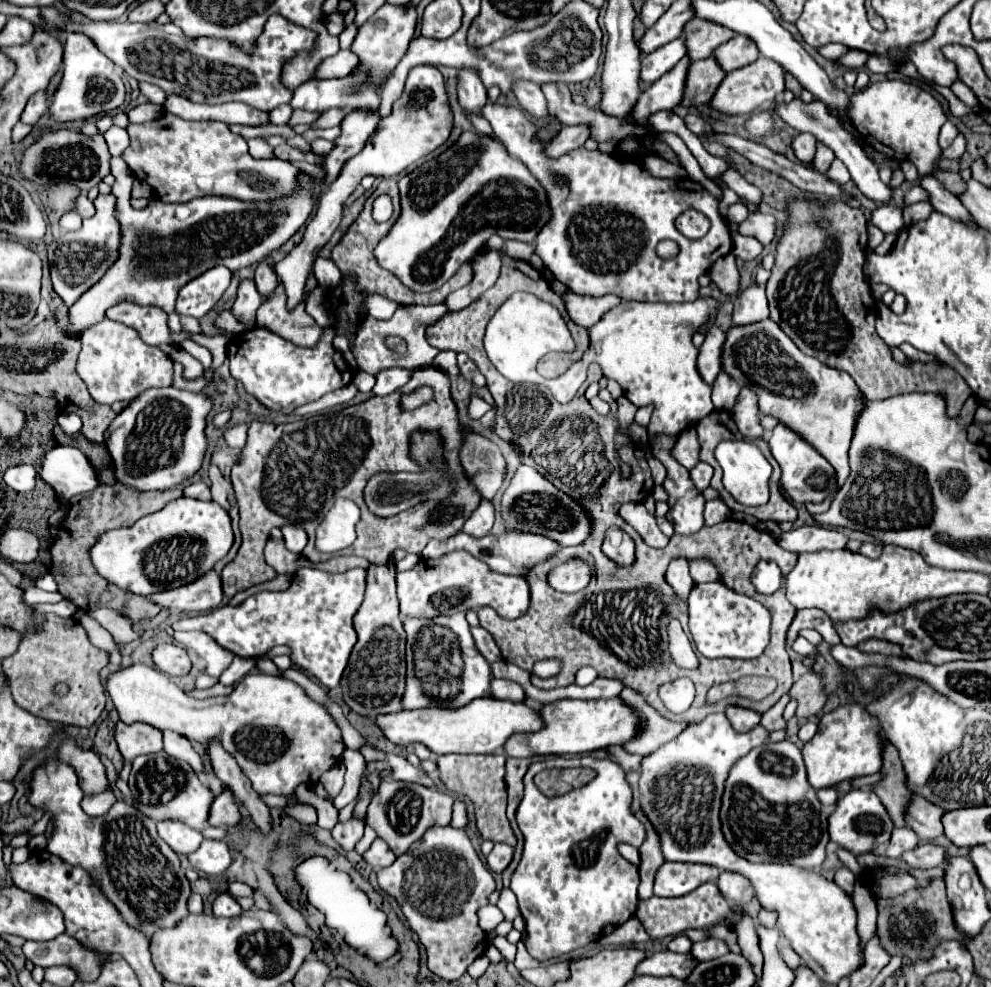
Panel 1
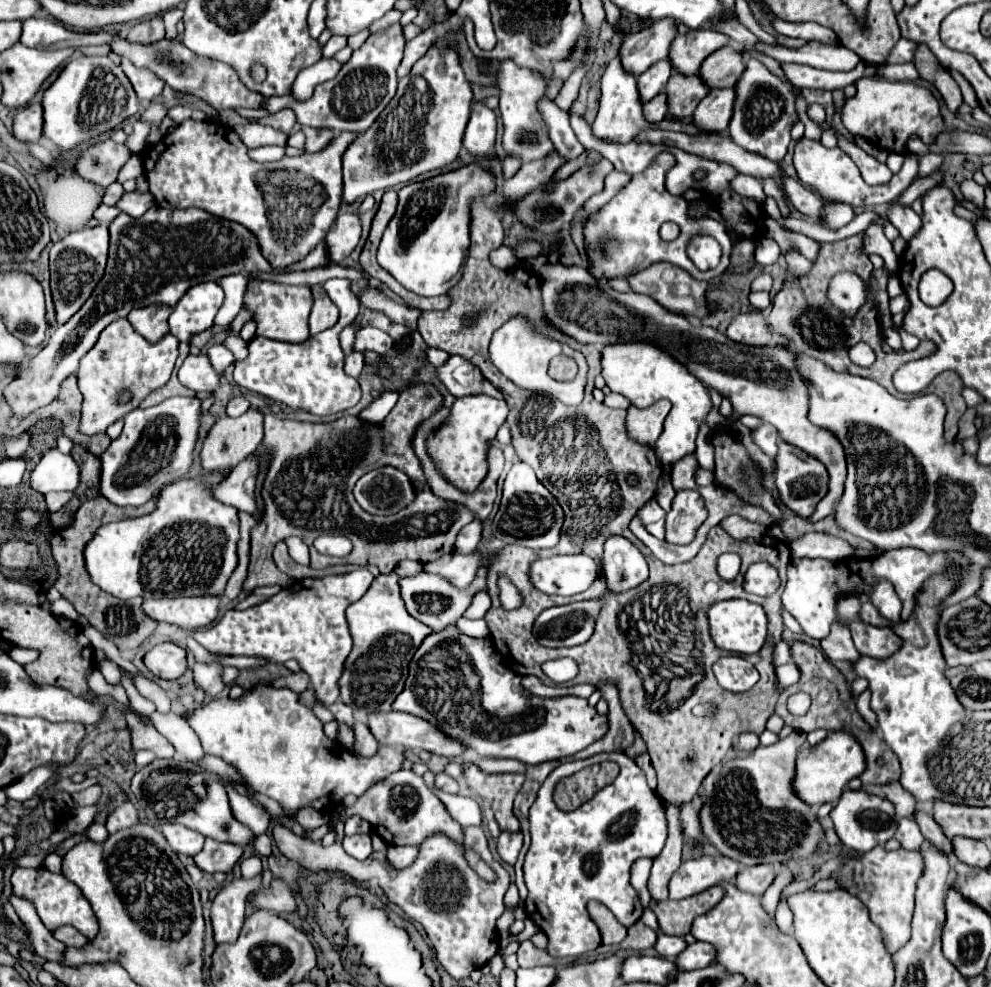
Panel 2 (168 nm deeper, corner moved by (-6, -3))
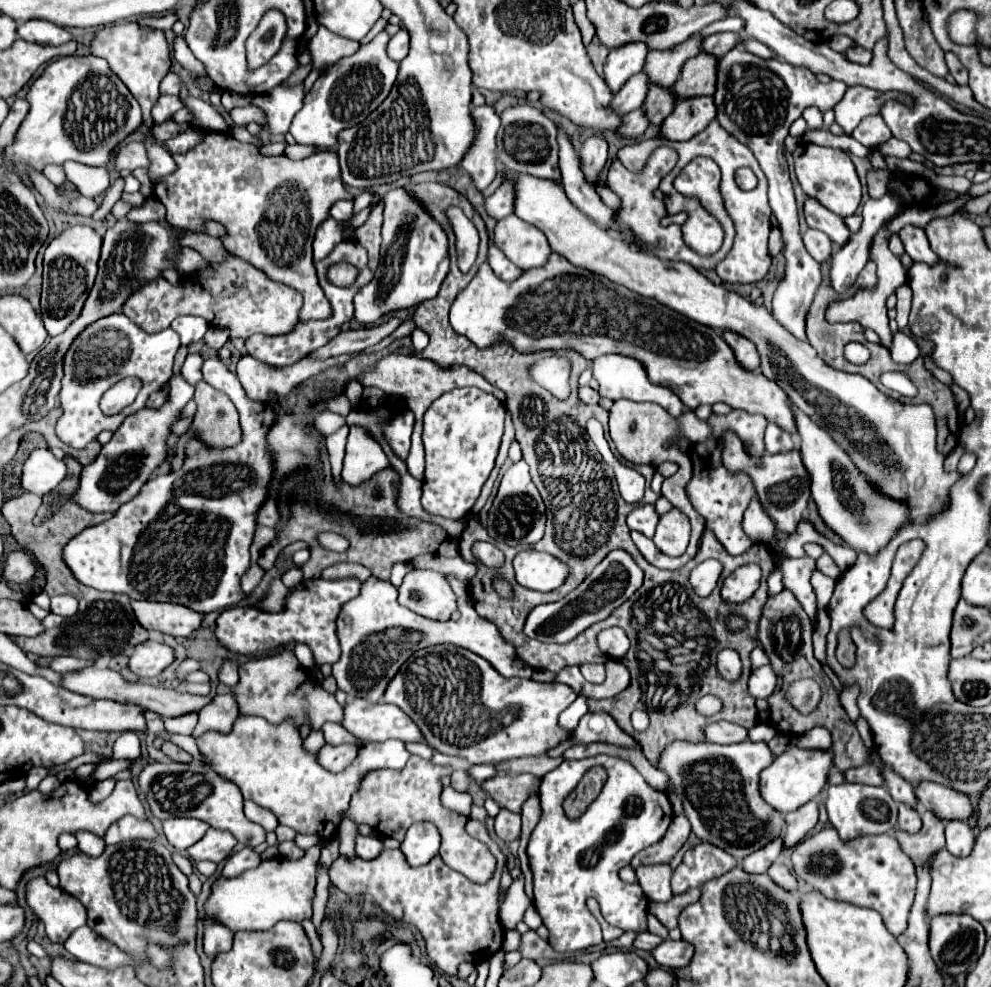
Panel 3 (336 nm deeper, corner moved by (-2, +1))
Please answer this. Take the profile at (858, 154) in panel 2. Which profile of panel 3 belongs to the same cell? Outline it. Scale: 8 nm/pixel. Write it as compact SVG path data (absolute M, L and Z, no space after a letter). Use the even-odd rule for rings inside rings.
M870 170L870 174L868 174L868 194L870 194L870 198L882 198L888 192L890 178L892 178L892 172Z

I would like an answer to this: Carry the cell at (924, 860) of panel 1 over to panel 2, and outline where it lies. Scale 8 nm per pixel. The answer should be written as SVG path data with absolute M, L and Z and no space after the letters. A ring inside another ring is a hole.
M876 846L874 850L862 854L860 860L848 860L838 872L834 872L842 888L864 902L872 922L882 930L882 936L886 940L886 950L890 950L890 954L896 954L896 950L900 950L910 938L914 890L918 878L922 876L922 870L924 866L920 850L908 852L898 848L894 852L886 852L882 846Z

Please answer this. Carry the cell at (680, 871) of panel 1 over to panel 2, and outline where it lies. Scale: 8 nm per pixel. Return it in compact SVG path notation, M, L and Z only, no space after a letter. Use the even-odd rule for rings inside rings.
M718 854L686 860L680 864L680 868L670 880L670 898L682 900L698 892L704 892L706 888L712 888L716 884L730 882L738 874L738 870L738 862Z

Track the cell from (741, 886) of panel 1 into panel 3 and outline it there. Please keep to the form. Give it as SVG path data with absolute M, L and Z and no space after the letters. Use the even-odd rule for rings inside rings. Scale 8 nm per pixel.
M778 836L778 838L774 838L774 842L768 842L768 844L762 846L760 850L756 850L754 854L746 856L746 858L742 860L742 868L744 868L746 872L750 872L750 874L762 874L762 872L766 872L766 870L770 868L770 864L772 864L774 860L780 858L782 848L784 848L784 842L782 842L782 838Z

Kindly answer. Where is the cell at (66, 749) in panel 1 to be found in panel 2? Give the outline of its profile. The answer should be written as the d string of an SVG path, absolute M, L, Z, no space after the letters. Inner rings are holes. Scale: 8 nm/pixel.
M120 802L110 814L108 814L108 820L106 820L106 828L108 832L116 832L116 830L122 830L122 828L128 828L132 824L138 822L138 814L136 814L136 808L130 804L130 802Z

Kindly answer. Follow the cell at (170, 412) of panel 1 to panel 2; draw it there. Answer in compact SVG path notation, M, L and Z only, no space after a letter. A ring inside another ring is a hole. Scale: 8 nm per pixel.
M174 396L152 408L128 412L122 434L112 440L108 450L100 456L100 494L118 506L142 506L164 486L180 480L192 468L200 430L200 404L200 398L196 396Z

